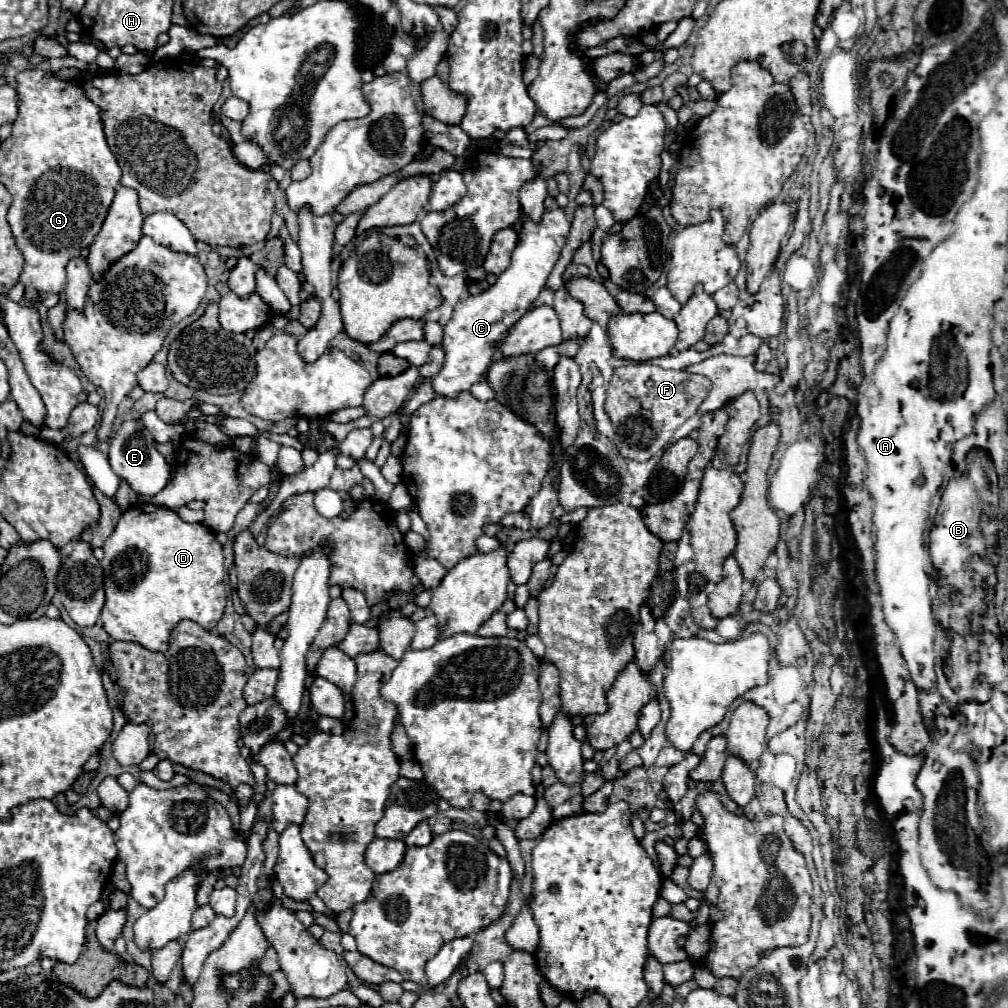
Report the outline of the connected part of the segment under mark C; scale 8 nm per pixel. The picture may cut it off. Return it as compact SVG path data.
M563 208L547 210L539 222L525 216L513 250L511 266L499 274L497 282L489 290L477 296L469 296L455 306L453 318L445 326L445 364L441 372L431 378L431 384L439 396L455 398L455 394L469 390L475 382L483 380L489 364L493 362L495 346L503 340L503 334L507 334L507 330L529 310L533 300L543 290L547 276L557 264L569 238L569 226L571 224Z

